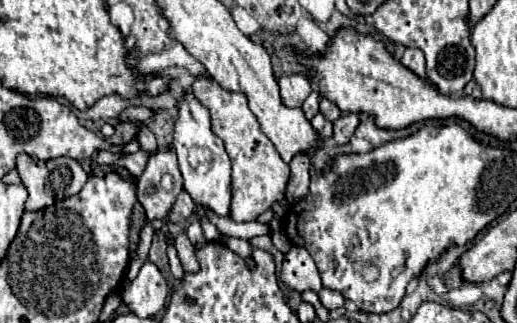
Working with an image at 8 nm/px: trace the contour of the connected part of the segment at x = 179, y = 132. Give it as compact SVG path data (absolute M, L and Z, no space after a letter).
M186 94L180 102L180 116L174 128L174 152L178 156L180 172L184 176L184 190L198 204L210 206L216 214L230 214L230 158L224 150L224 142L210 130L208 110L192 96Z

